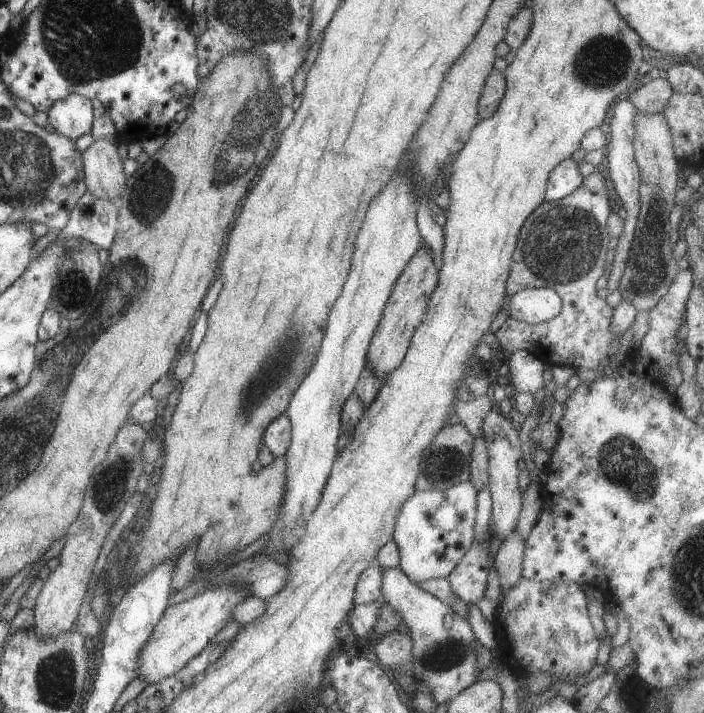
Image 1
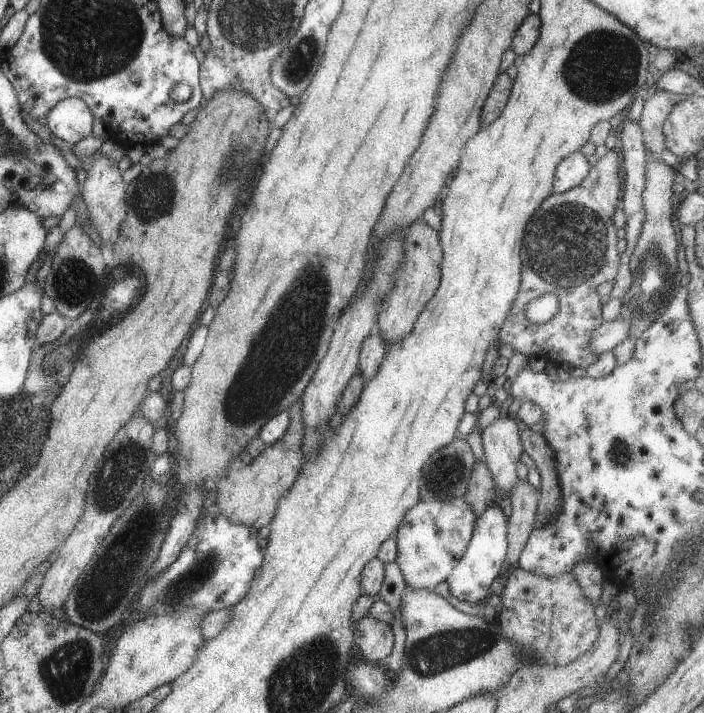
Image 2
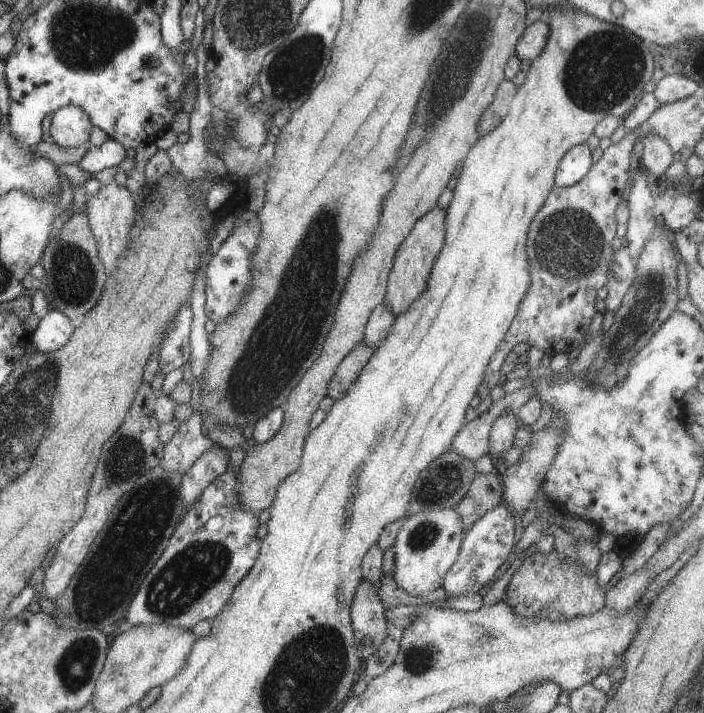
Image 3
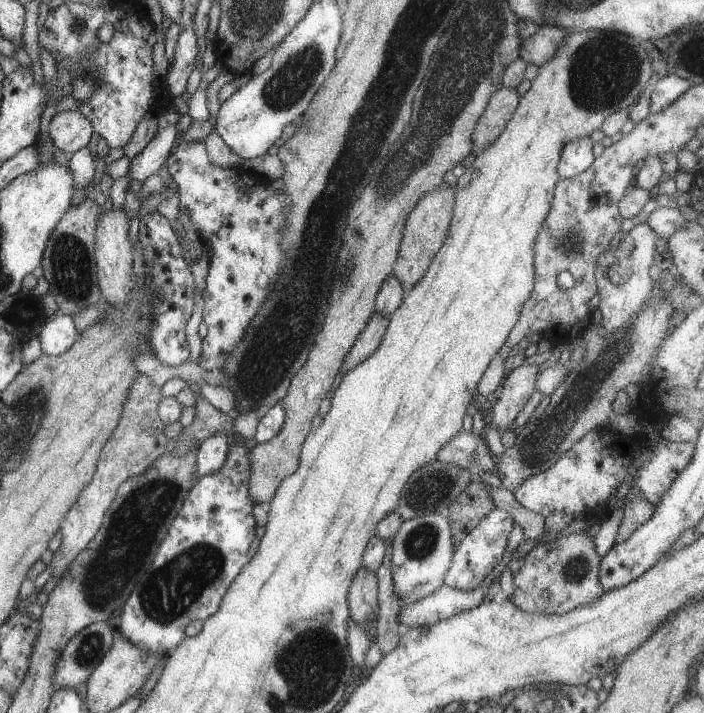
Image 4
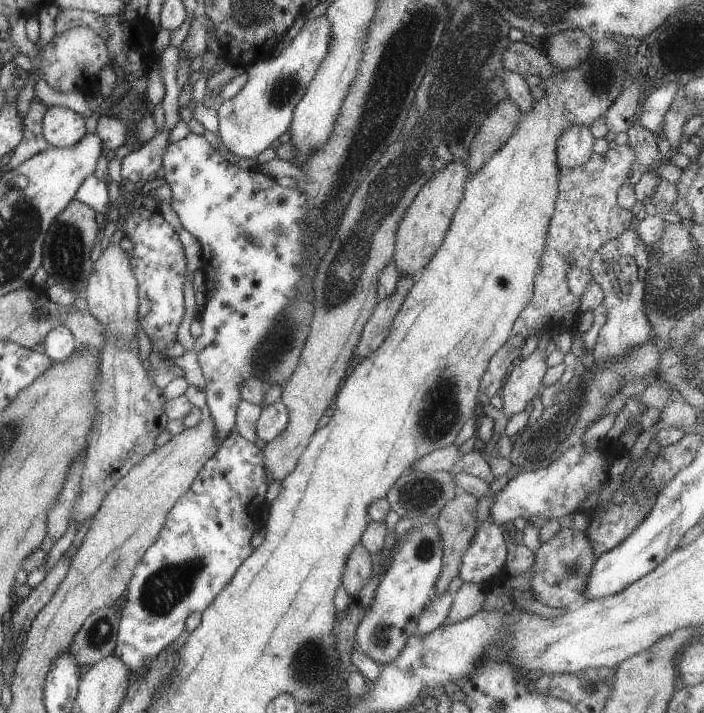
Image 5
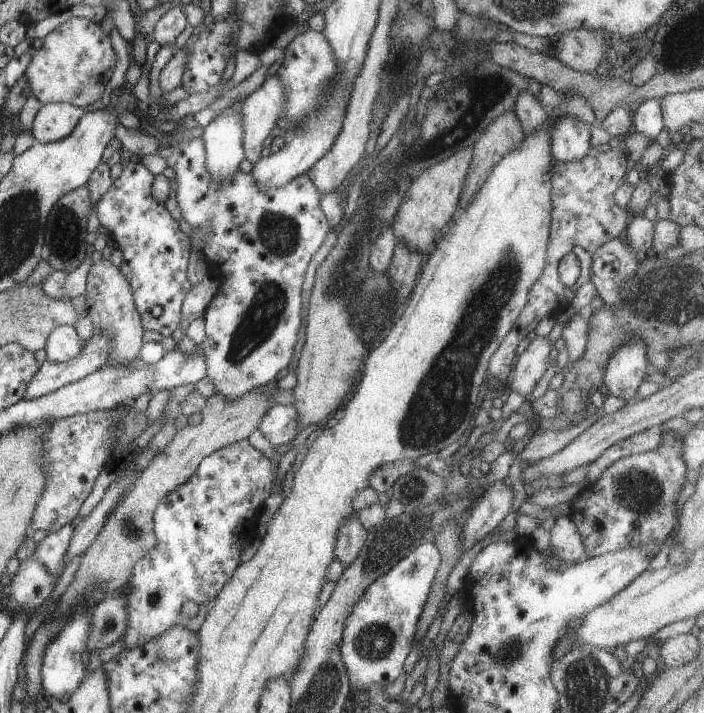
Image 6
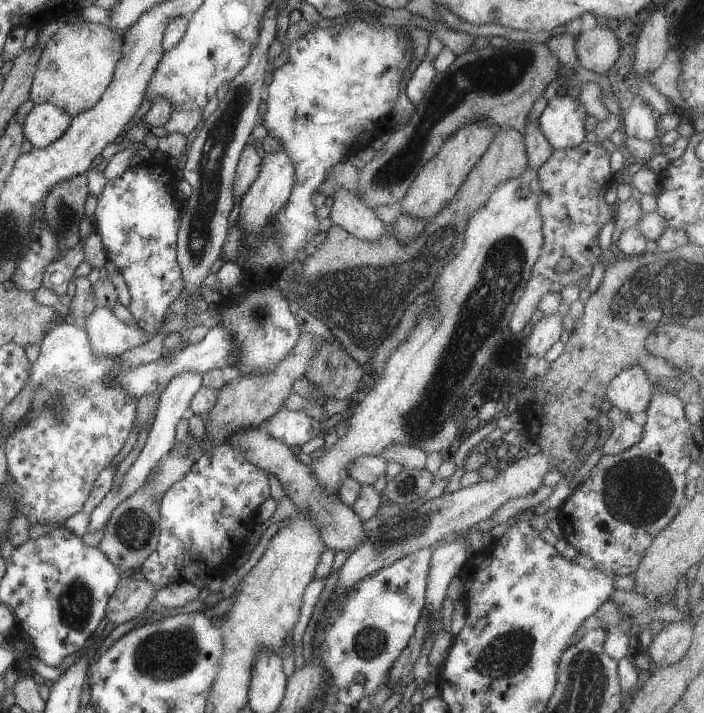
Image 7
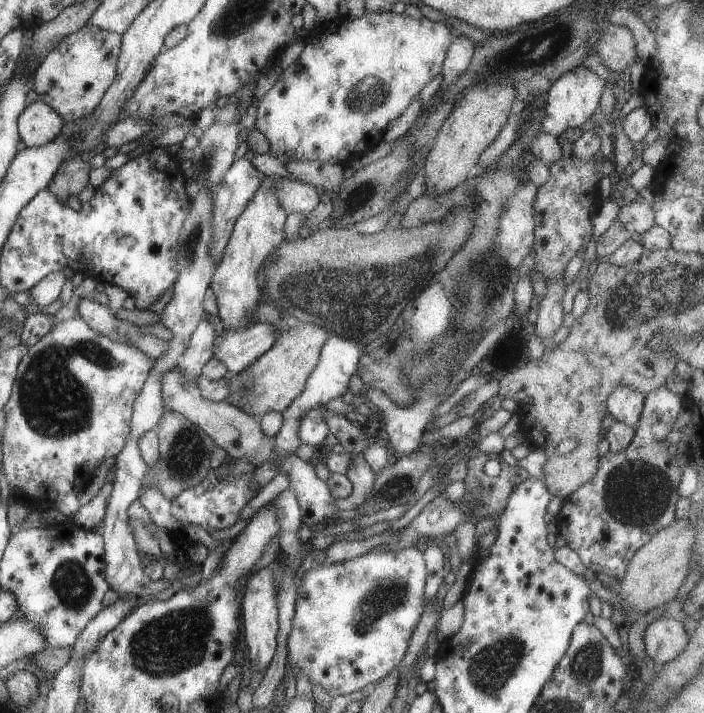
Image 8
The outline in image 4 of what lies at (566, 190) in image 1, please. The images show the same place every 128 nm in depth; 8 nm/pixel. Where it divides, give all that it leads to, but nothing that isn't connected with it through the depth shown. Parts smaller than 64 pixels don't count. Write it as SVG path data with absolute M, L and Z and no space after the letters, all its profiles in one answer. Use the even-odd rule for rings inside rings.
M589 136L569 140L561 149L558 158L556 171L559 179L581 174L593 162L592 146L593 142L591 142Z

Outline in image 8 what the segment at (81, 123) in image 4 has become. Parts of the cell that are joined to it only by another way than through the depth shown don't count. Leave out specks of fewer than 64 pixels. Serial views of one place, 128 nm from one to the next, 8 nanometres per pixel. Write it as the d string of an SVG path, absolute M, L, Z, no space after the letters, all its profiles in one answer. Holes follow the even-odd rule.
M37 98L25 105L17 117L20 146L43 146L51 142L63 128L64 120L56 110Z

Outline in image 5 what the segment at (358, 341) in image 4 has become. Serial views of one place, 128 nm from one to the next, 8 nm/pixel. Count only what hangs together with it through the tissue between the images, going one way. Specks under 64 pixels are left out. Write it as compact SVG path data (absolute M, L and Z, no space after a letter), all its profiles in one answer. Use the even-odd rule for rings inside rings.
M398 274L397 284L395 284L393 292L385 297L385 300L376 303L367 322L363 325L361 338L359 338L359 342L357 342L355 350L353 350L355 360L371 354L385 340L385 337L389 334L393 316L401 308L401 303L405 300L405 296L413 286L415 279L416 277L411 274L405 274L405 276Z

